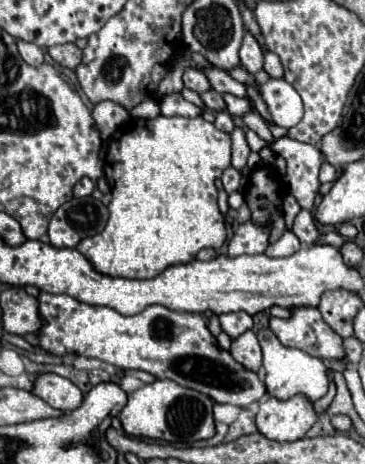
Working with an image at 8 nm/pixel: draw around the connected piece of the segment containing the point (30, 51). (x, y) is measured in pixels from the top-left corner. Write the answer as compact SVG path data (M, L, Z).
M16 40L16 44L18 44L18 52L26 64L40 66L44 62L44 54L42 54L40 46L36 46L32 42L24 42L24 40Z

